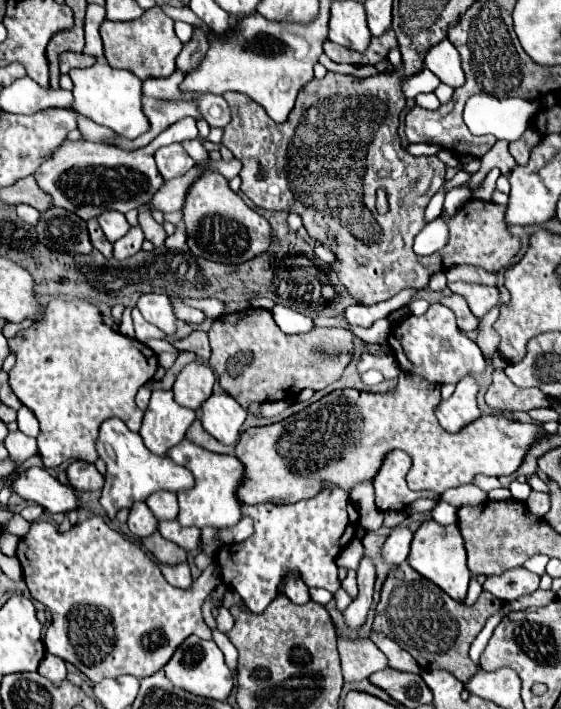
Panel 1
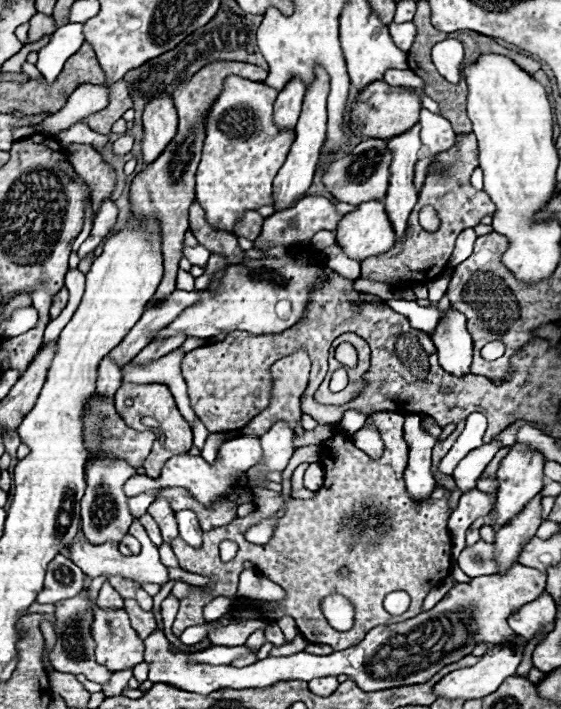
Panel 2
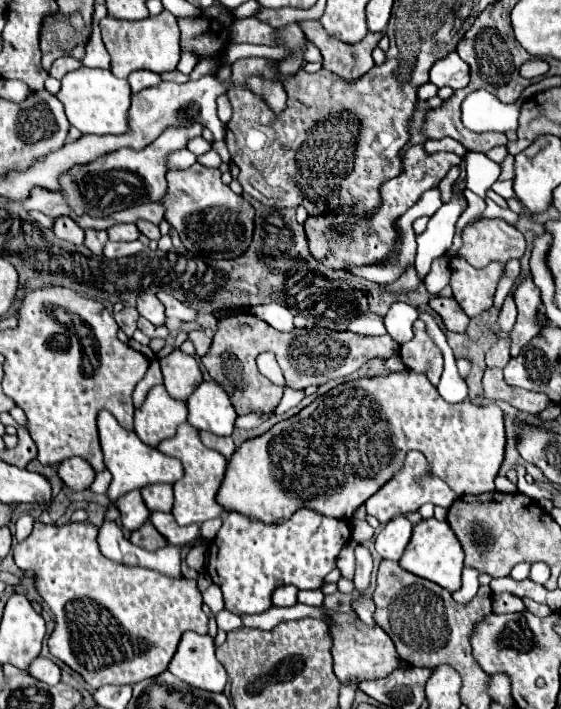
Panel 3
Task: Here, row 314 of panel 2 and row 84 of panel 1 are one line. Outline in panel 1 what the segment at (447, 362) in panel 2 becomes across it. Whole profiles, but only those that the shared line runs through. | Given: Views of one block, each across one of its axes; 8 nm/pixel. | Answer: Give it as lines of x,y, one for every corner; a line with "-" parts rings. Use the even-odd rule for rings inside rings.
448,40
440,42
438,46
432,46
424,64
432,74
436,74
440,78
442,84
448,84
452,88
460,88
466,82
460,54

